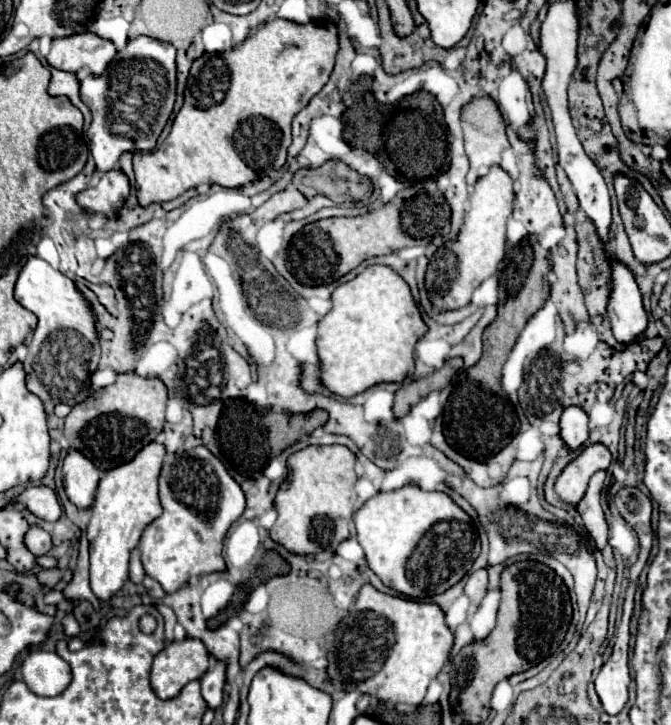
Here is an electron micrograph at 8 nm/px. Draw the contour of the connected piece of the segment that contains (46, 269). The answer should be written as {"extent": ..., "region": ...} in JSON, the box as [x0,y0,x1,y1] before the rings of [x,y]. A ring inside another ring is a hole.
{"extent":[14,257,98,415],"region":[[[30,257],[22,267],[14,291],[16,301],[32,311],[38,317],[34,329],[34,339],[30,341],[30,353],[26,357],[26,385],[28,389],[42,399],[47,415],[54,413],[56,403],[76,405],[90,395],[90,371],[88,363],[92,351],[98,351],[98,333],[96,333],[96,315],[88,309],[88,301],[76,289],[74,281],[64,277],[60,271],[52,269],[40,257]],[[82,361],[82,363],[78,363]],[[86,371],[86,379],[84,373]]]}

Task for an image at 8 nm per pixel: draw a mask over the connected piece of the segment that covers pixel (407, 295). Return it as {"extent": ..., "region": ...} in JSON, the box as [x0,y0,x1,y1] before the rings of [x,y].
{"extent":[318,265,428,397],"region":[[[370,265],[332,293],[332,309],[318,323],[322,383],[336,395],[352,397],[376,383],[402,383],[414,375],[414,347],[428,327],[408,283],[388,265]]]}

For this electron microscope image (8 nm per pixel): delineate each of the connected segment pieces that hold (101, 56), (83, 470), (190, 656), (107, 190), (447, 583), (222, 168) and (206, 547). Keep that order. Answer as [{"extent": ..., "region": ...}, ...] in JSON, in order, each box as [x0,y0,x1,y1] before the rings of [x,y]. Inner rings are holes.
[{"extent":[46,31,116,75],"region":[[[88,31],[72,37],[52,39],[52,49],[46,59],[52,67],[64,71],[78,73],[82,67],[88,67],[94,75],[100,75],[106,71],[114,55],[116,47],[110,39],[102,39],[100,35]]]},{"extent":[62,449,100,509],"region":[[[72,449],[64,459],[62,471],[64,471],[64,489],[68,499],[78,509],[90,507],[94,499],[94,489],[98,487],[100,481],[96,465],[92,465],[92,461],[88,461],[88,457],[84,457],[80,451]]]},{"extent":[150,637,210,699],"region":[[[186,637],[182,641],[166,643],[166,647],[154,657],[150,683],[160,699],[170,699],[178,691],[204,675],[210,659],[200,639]]]},{"extent":[76,169,130,217],"region":[[[110,169],[108,173],[100,173],[100,179],[94,187],[86,187],[76,195],[78,203],[96,213],[106,213],[108,217],[116,215],[130,193],[128,177],[122,169]]]},{"extent":[354,485,480,599],"region":[[[404,485],[394,491],[376,493],[356,511],[354,527],[370,569],[382,579],[384,585],[412,599],[430,599],[456,585],[470,571],[480,553],[480,539],[472,517],[460,509],[448,493],[424,491],[418,485]]]},{"extent":[134,17,338,205],"region":[[[276,17],[260,25],[236,49],[196,59],[190,69],[184,105],[178,111],[164,145],[160,145],[156,151],[134,153],[136,191],[140,205],[170,201],[200,183],[242,187],[250,181],[256,181],[262,173],[270,169],[280,169],[286,161],[286,149],[292,143],[292,119],[328,83],[328,77],[334,69],[336,51],[338,29],[332,21],[314,19],[300,25]]]},{"extent":[138,445,246,593],"region":[[[204,445],[180,455],[168,453],[160,473],[160,501],[162,501],[164,513],[144,529],[140,537],[140,545],[138,545],[146,575],[156,579],[166,593],[174,593],[192,576],[222,571],[224,569],[222,539],[228,527],[244,513],[244,507],[246,507],[244,491],[230,477],[224,463],[216,455],[212,455],[212,451],[208,451]]]}]

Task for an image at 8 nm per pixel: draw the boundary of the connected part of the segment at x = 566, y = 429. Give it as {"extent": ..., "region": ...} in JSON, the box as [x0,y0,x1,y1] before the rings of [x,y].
{"extent":[560,405,588,449],"region":[[[570,405],[560,417],[560,435],[568,449],[580,449],[588,439],[588,415],[582,407]]]}

